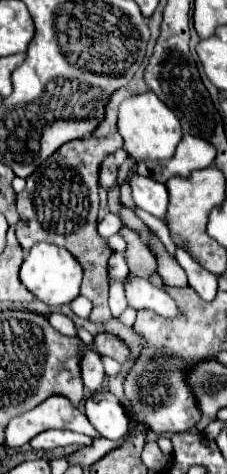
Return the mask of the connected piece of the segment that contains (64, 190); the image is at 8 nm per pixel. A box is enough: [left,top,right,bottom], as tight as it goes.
[16,132,124,324]

